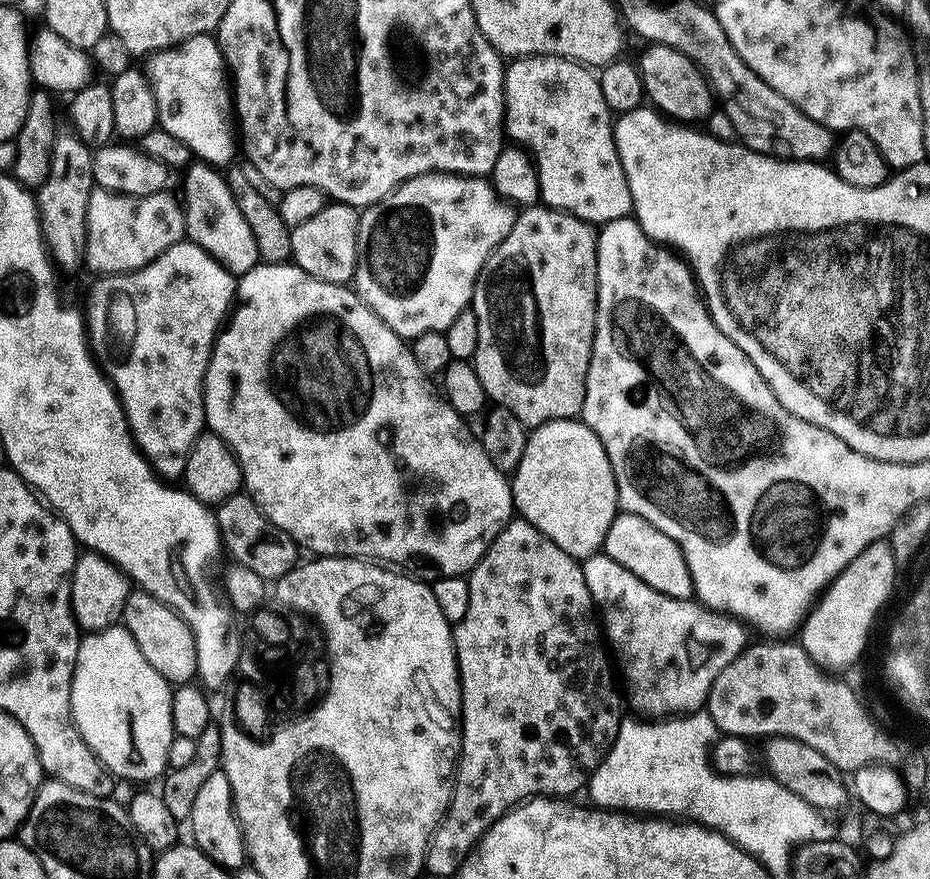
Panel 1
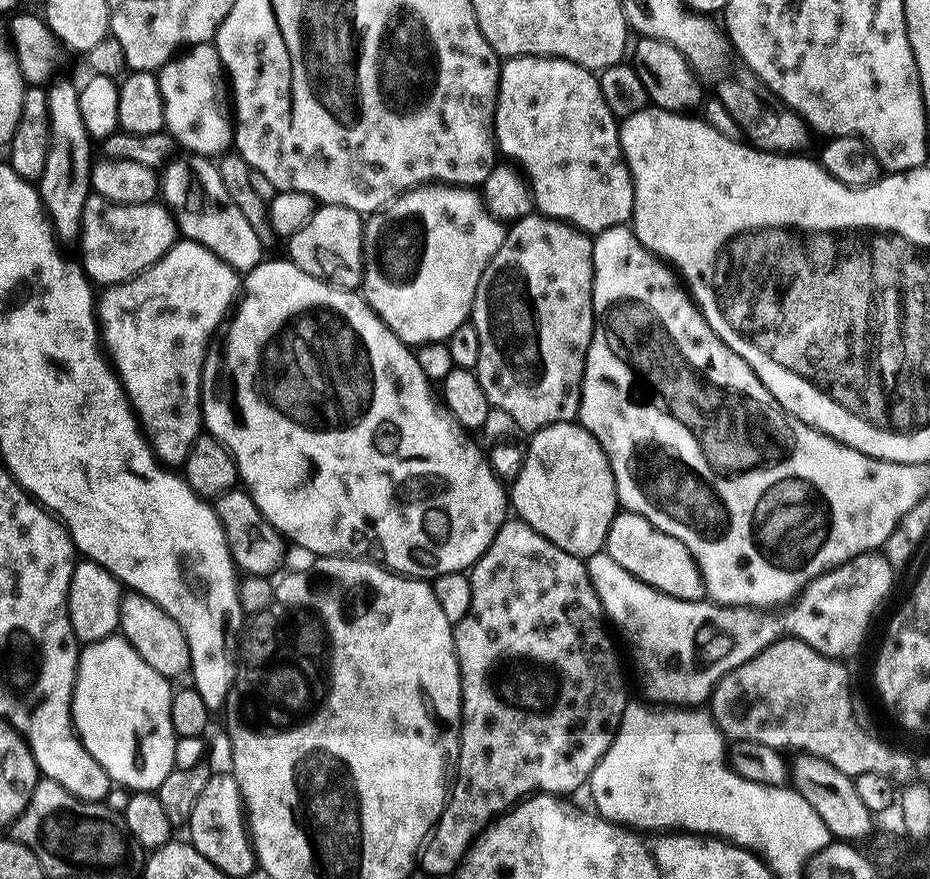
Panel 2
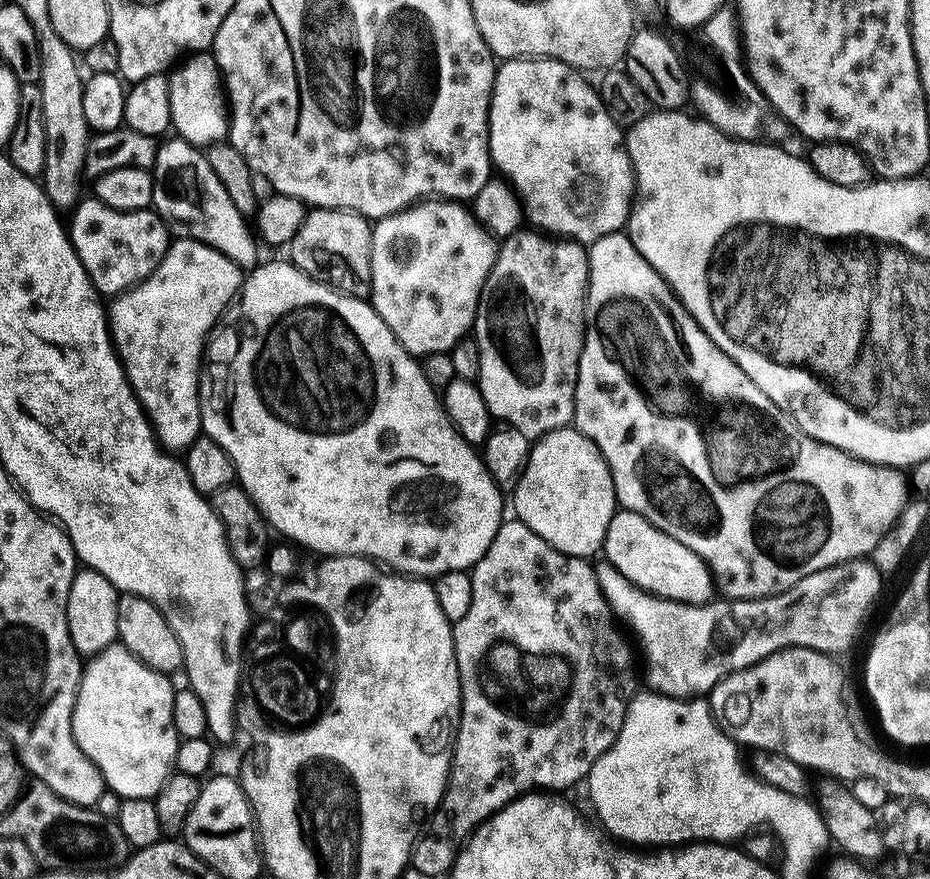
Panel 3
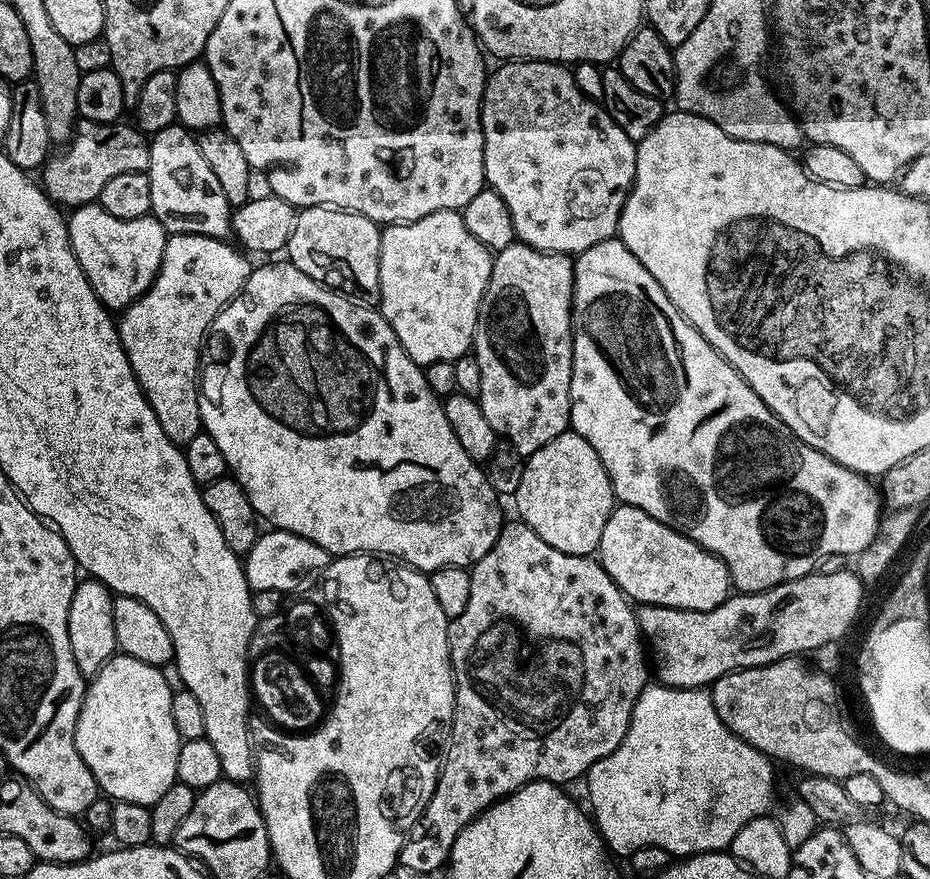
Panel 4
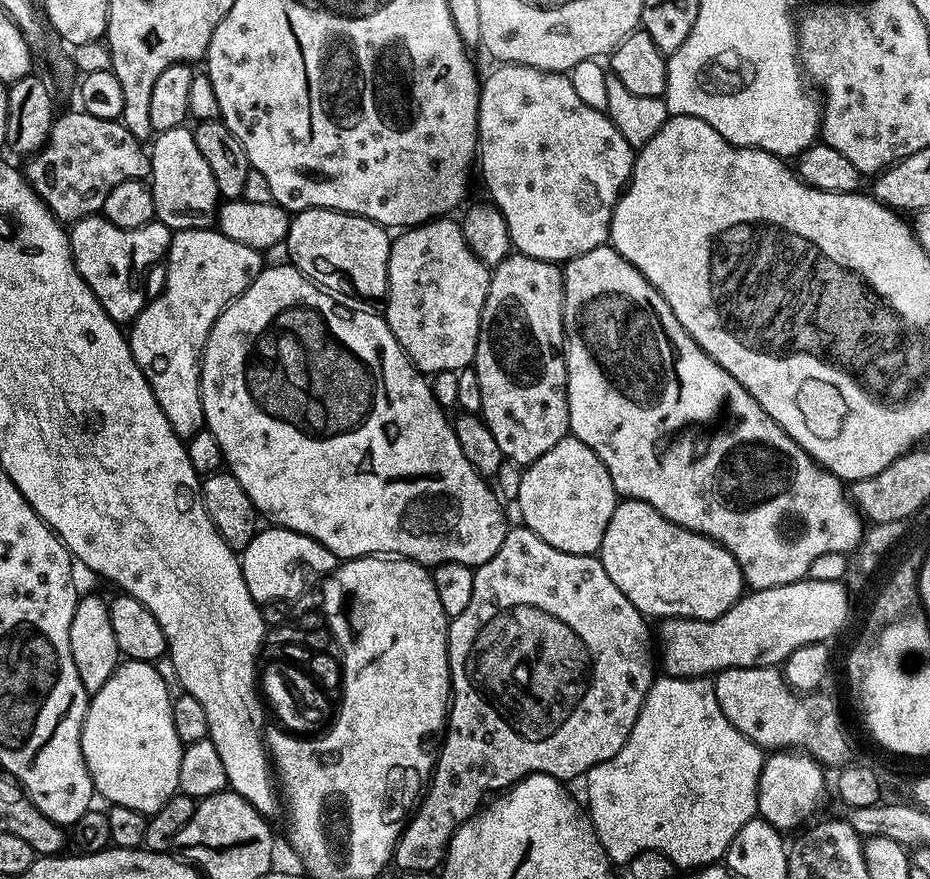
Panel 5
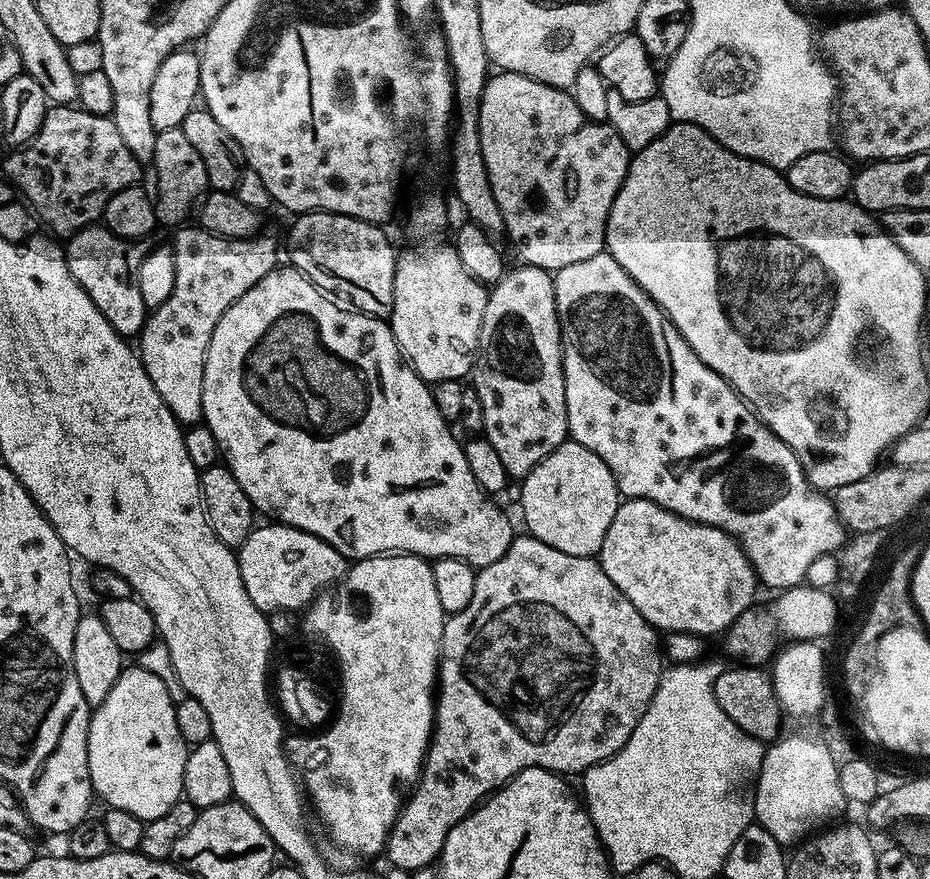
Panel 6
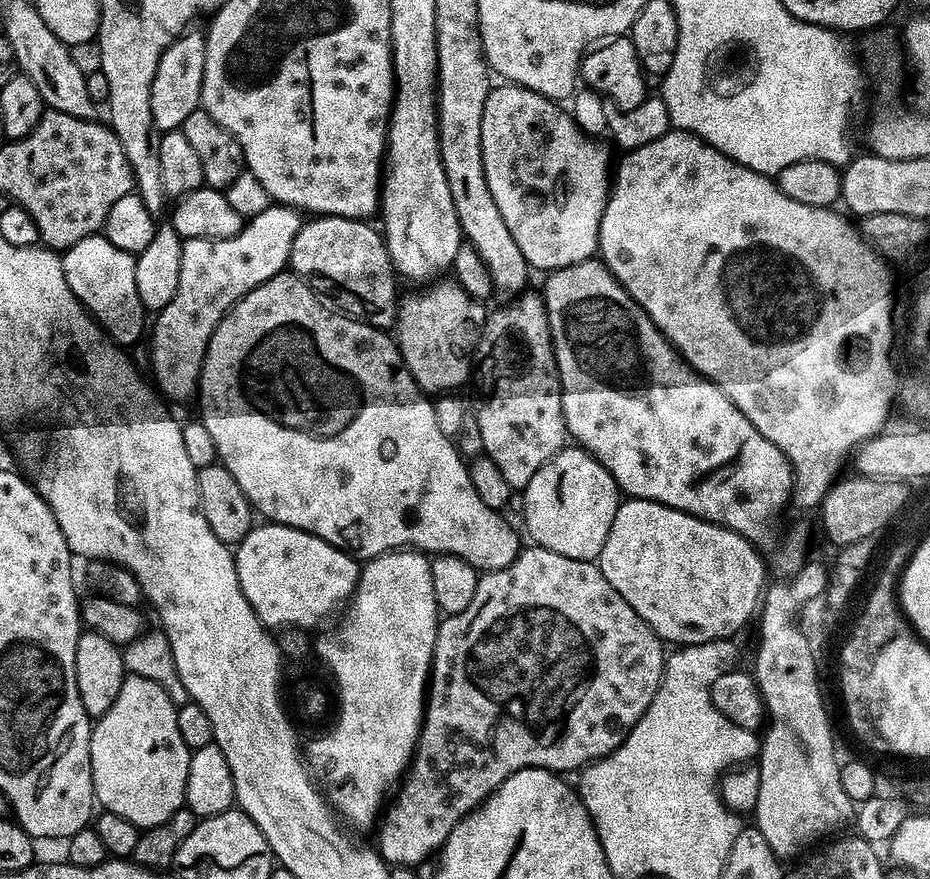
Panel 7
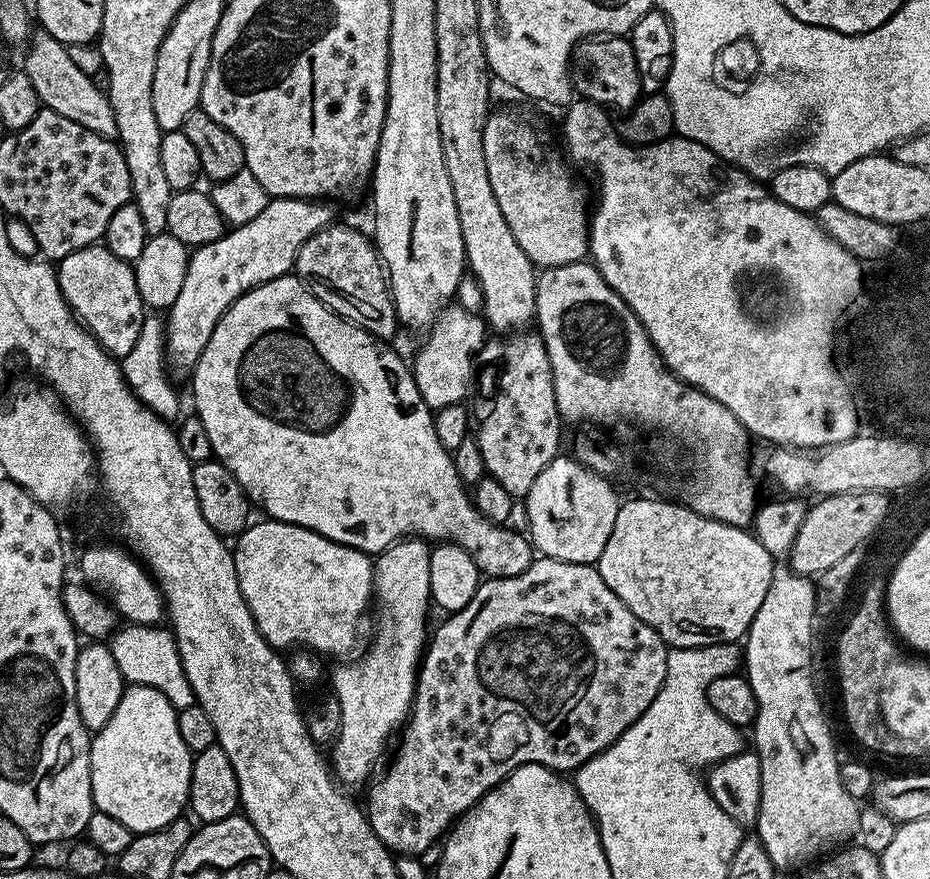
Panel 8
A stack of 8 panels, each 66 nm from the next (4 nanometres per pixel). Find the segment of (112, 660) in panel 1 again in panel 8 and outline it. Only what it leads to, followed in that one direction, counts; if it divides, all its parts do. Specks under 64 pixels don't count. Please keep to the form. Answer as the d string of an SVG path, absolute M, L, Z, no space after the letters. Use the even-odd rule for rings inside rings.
M133 684L131 686L125 687L124 693L122 694L122 698L118 702L118 710L114 710L114 718L110 718L110 722L106 722L106 726L102 726L102 730L100 732L98 732L98 733L95 733L95 735L93 735L91 737L91 740L90 740L90 782L92 783L92 803L94 805L95 811L97 811L97 812L105 812L106 814L110 814L110 818L118 818L118 822L122 822L122 826L126 826L134 834L139 834L141 832L153 832L154 830L158 830L159 828L165 828L165 826L168 825L171 820L179 820L179 819L181 819L181 816L182 816L183 812L180 812L180 811L182 811L182 810L185 811L185 808L186 808L186 805L187 805L187 802L188 802L188 793L187 793L187 791L180 790L180 793L178 793L177 796L172 796L172 797L168 797L166 793L160 792L160 791L163 790L163 788L168 788L168 787L171 786L171 784L178 783L179 780L180 780L180 776L181 776L180 783L181 783L181 781L187 782L187 780L189 780L189 778L192 777L192 762L193 762L194 756L193 756L193 753L189 752L189 750L186 747L186 745L182 742L182 734L180 734L178 732L178 722L176 721L176 713L177 713L177 711L178 710L175 708L175 706L173 706L173 704L170 703L169 700L166 698L166 694L162 694L156 688L151 688L150 686L142 686L141 684ZM131 728L137 728L137 730L140 731L140 732L149 732L149 734L152 735L152 737L150 737L149 740L148 740L148 744L149 744L148 752L149 752L150 755L152 755L152 757L150 757L148 761L140 760L140 761L137 762L137 764L136 764L136 776L140 780L145 780L145 782L148 783L149 786L152 787L154 791L160 792L160 793L152 792L152 793L149 794L148 797L145 798L145 800L127 800L126 797L120 796L128 788L128 780L127 780L126 777L124 777L124 732L130 731Z

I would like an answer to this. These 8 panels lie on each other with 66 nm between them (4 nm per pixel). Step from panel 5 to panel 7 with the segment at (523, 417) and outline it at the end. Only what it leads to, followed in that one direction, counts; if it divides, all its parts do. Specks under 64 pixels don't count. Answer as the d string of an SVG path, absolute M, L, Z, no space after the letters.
M527 292L517 295L513 299L517 300L509 308L496 308L493 312L491 309L487 313L480 339L476 341L474 353L474 384L476 380L476 388L480 391L480 408L475 409L475 414L478 418L478 430L482 434L483 455L490 457L494 466L498 466L498 470L502 470L502 478L506 478L506 482L513 490L523 490L530 482L530 478L534 478L537 470L566 444L566 429L562 414L562 398L560 397L560 376L556 373L556 355L552 349L552 331L548 325L548 311L545 310L543 299L537 293L535 296L534 293Z

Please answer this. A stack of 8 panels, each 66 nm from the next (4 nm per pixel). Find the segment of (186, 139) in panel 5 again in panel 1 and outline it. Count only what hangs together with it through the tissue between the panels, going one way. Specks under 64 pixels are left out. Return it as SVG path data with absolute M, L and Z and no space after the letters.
M192 162L183 169L184 230L191 243L209 252L227 272L239 278L261 263L261 259L254 234L250 234L246 218L242 218L242 210L238 210L238 202L234 202L234 194L230 194L227 179L216 172L219 171L205 162Z

